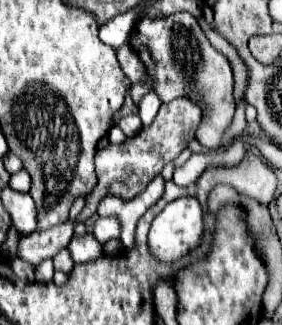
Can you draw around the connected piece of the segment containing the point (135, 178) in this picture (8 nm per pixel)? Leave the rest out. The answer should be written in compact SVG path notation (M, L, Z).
M176 98L168 104L162 104L154 122L150 126L142 128L136 136L126 138L122 144L108 144L106 148L102 148L96 154L98 184L92 190L92 194L88 194L84 212L80 214L78 220L84 222L88 216L92 216L96 212L100 200L108 194L120 194L128 200L136 198L148 186L148 182L156 174L162 172L164 164L174 160L190 144L190 140L194 140L198 122L200 122L200 108L186 98Z

